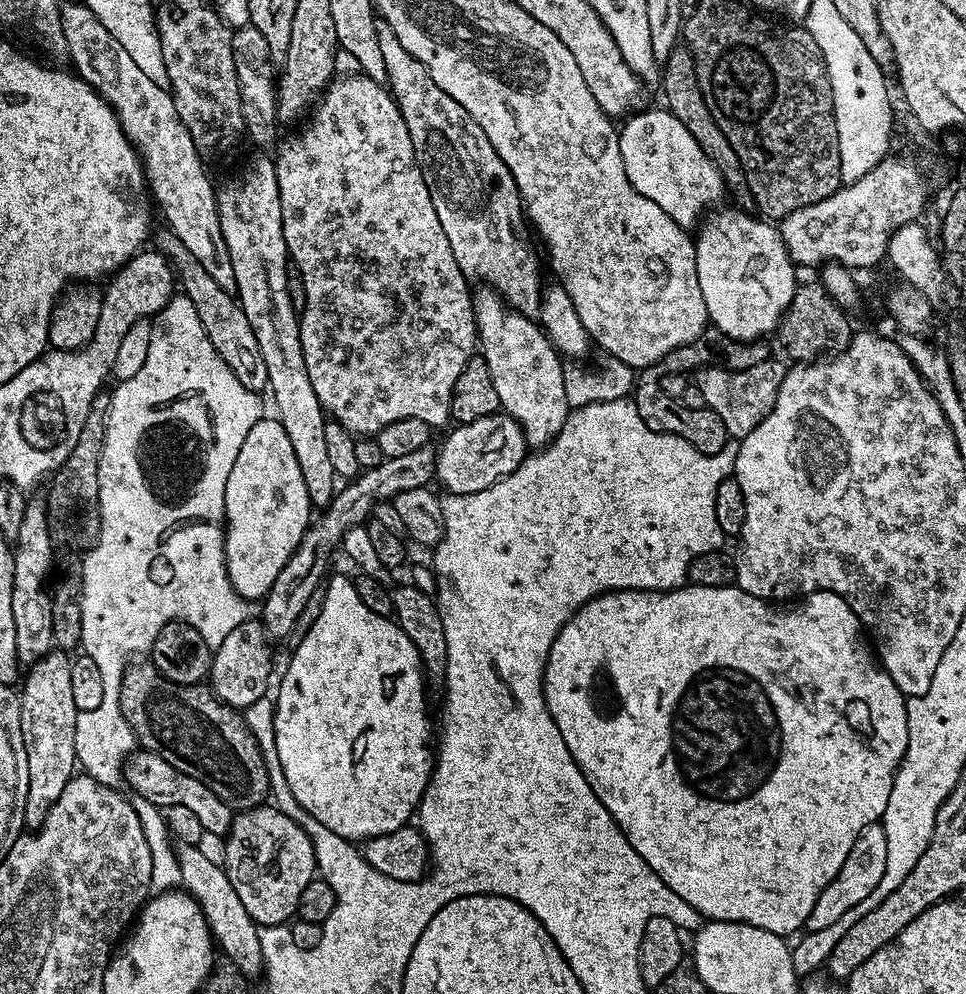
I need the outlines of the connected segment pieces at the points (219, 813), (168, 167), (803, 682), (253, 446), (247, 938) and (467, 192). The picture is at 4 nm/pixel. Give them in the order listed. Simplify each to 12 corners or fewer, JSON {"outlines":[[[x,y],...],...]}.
{"outlines":[[[147,750],[122,776],[161,810],[187,806],[209,837],[227,837],[234,809],[206,782]],[[83,2],[71,67],[116,112],[167,227],[235,293],[216,188],[164,84]],[[603,592],[544,701],[701,917],[799,933],[908,705],[833,592]],[[279,419],[226,478],[224,557],[263,601],[314,512]],[[203,847],[176,848],[183,891],[246,977],[264,941],[228,873]],[[377,19],[387,85],[469,281],[535,317],[540,264],[482,126]]]}

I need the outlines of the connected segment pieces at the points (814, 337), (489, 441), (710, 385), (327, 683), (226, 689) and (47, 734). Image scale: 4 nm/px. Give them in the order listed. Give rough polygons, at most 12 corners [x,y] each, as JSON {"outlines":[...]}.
{"outlines":[[[820,282],[801,283],[780,319],[789,361],[844,349],[854,327]],[[505,412],[459,424],[436,457],[445,491],[480,493],[528,455]],[[787,369],[697,371],[707,407],[741,440],[773,409]],[[351,579],[276,692],[288,792],[333,837],[407,825],[420,655]],[[259,619],[226,634],[210,687],[237,710],[258,703],[273,641]],[[53,650],[19,689],[24,826],[38,830],[78,768],[73,657]]]}

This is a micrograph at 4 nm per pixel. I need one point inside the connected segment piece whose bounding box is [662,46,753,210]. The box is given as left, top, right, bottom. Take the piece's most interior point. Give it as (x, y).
(682, 91)

